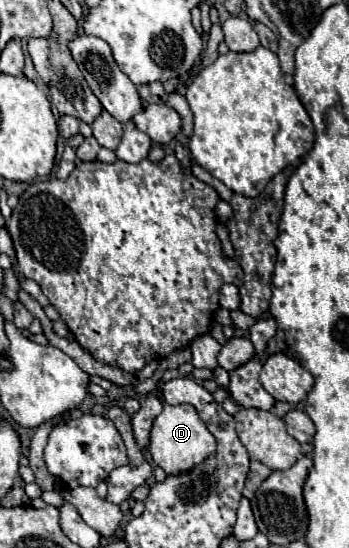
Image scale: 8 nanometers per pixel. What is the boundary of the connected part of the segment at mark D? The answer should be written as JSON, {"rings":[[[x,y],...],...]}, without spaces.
{"rings":[[[163,401],[163,413],[155,419],[151,429],[149,453],[153,463],[161,467],[167,475],[181,475],[183,471],[191,471],[207,457],[215,455],[215,437],[209,433],[205,423],[199,419],[193,405],[167,405]]]}

